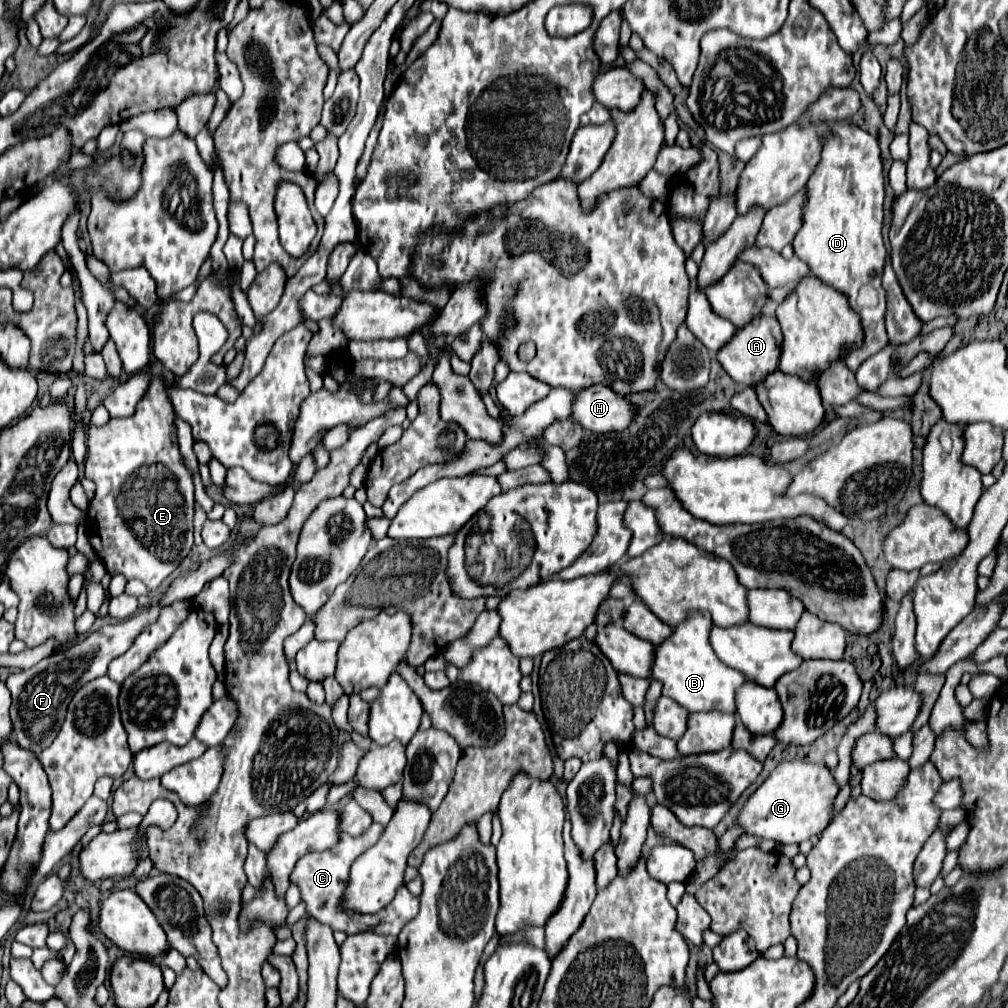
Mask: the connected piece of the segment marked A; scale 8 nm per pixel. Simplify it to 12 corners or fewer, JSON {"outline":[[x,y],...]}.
{"outline":[[774,315],[738,329],[718,351],[724,371],[756,387],[778,371],[782,331]]}

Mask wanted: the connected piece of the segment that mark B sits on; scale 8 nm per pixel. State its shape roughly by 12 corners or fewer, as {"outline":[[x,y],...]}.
{"outline":[[694,611],[656,649],[652,679],[688,711],[736,713],[744,673]]}

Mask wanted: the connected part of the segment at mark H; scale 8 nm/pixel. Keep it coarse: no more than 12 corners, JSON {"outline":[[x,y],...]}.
{"outline":[[606,385],[578,393],[572,419],[594,433],[628,429],[638,407]]}

